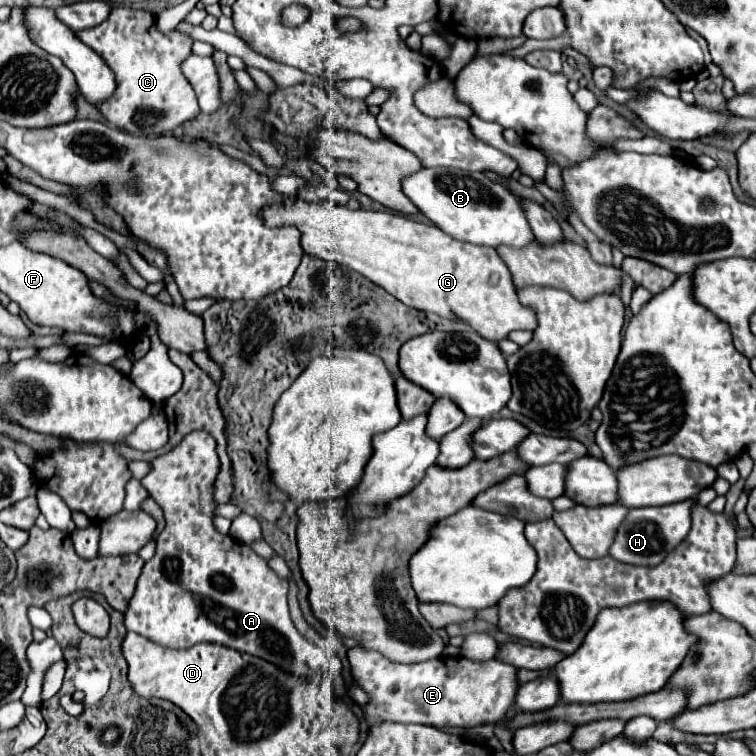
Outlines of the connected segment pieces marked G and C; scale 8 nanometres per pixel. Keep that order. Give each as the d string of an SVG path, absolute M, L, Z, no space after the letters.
M291 197L265 207L259 217L271 229L293 225L301 233L305 255L349 267L413 309L461 319L487 341L497 343L507 339L511 331L537 327L535 311L519 303L513 277L493 247L459 241L437 225L419 223L405 215L353 211L333 201L307 203Z
M115 7L107 21L97 27L75 31L111 67L117 79L115 93L97 105L101 115L131 135L165 135L183 121L199 115L193 87L181 77L181 61L191 53L193 41L179 31L169 35L157 31L155 17L145 10Z

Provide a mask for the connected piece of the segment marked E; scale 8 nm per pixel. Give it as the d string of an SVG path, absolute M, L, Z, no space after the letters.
M359 645L349 649L347 657L353 679L371 697L371 703L365 707L369 727L377 721L421 723L431 727L475 727L497 723L511 707L517 689L517 669L497 659L477 663L465 657L447 657L445 661L431 659L407 665L393 663L381 653Z

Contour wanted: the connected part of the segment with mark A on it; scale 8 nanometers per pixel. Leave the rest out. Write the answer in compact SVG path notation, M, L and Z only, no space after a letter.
M193 431L183 437L183 441L169 453L153 459L151 471L141 479L141 485L147 489L149 497L153 497L163 509L165 527L157 535L157 553L145 563L135 595L129 601L129 609L125 611L125 627L127 631L149 637L163 647L187 649L197 643L217 643L273 661L287 673L311 677L323 671L325 653L295 629L287 605L289 583L283 581L253 549L233 541L229 535L221 535L213 527L213 517L217 515L213 483L221 465L215 449L217 441L209 433Z

